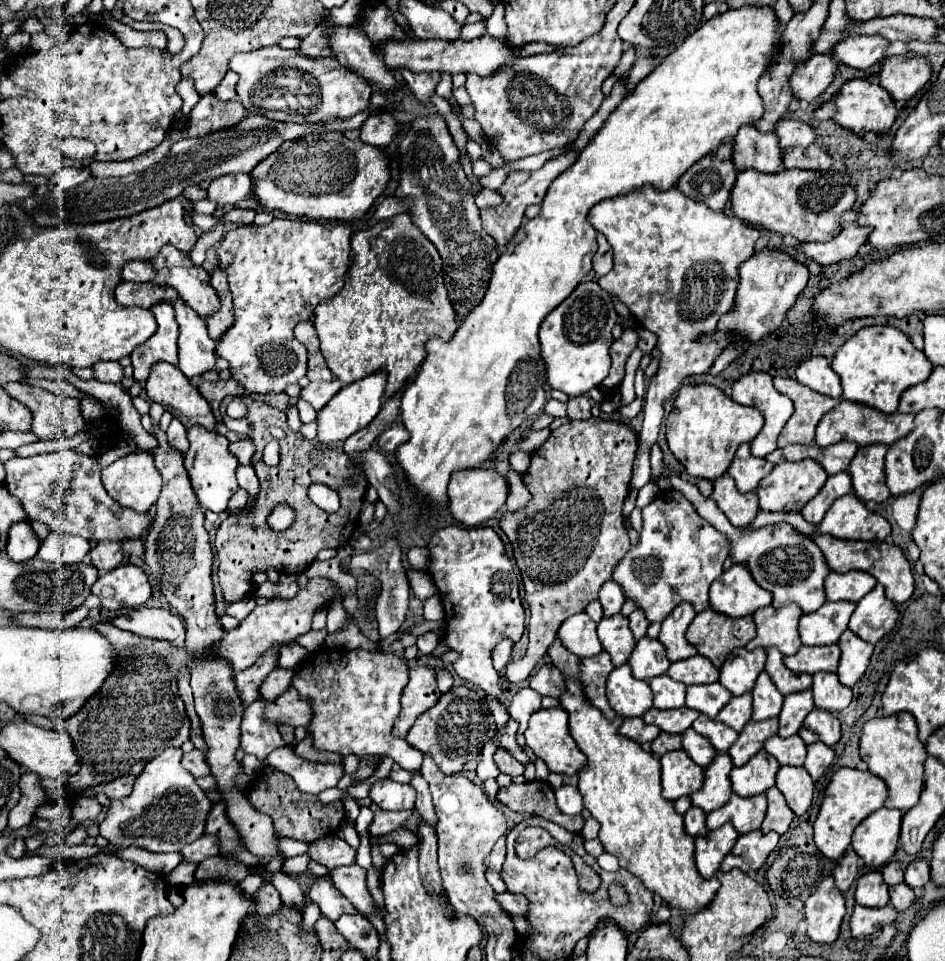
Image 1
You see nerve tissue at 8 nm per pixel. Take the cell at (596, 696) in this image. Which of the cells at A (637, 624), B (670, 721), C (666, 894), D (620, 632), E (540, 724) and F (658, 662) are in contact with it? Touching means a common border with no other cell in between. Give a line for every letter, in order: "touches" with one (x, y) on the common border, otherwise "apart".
A: apart
B: apart
C: touches (591, 703)
D: touches (609, 656)
E: apart
F: apart

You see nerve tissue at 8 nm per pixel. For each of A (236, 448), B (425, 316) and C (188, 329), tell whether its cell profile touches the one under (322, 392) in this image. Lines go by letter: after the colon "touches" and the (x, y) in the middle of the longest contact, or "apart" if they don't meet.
A: apart
B: touches (339, 379)
C: apart

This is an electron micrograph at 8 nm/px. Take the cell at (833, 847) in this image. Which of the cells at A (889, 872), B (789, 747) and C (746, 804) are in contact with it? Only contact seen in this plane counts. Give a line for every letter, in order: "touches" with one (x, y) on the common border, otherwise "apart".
A: apart
B: apart
C: apart

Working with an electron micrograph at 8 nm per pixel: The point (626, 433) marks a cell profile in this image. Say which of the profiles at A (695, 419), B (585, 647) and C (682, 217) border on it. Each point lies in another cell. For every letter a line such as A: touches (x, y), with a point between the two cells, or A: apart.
A: apart
B: touches (566, 619)
C: touches (634, 460)

